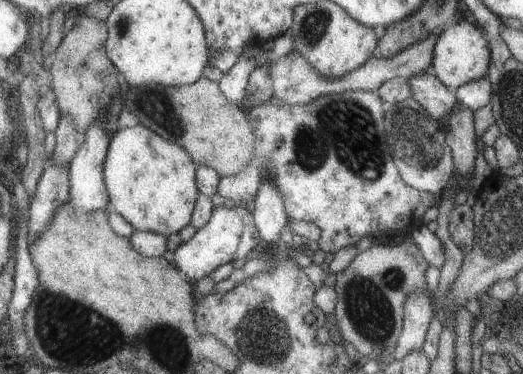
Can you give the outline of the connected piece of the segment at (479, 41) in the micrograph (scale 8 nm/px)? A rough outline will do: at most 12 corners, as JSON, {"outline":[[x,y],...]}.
{"outline":[[460,16],[438,33],[431,71],[454,91],[487,77],[490,44]]}

